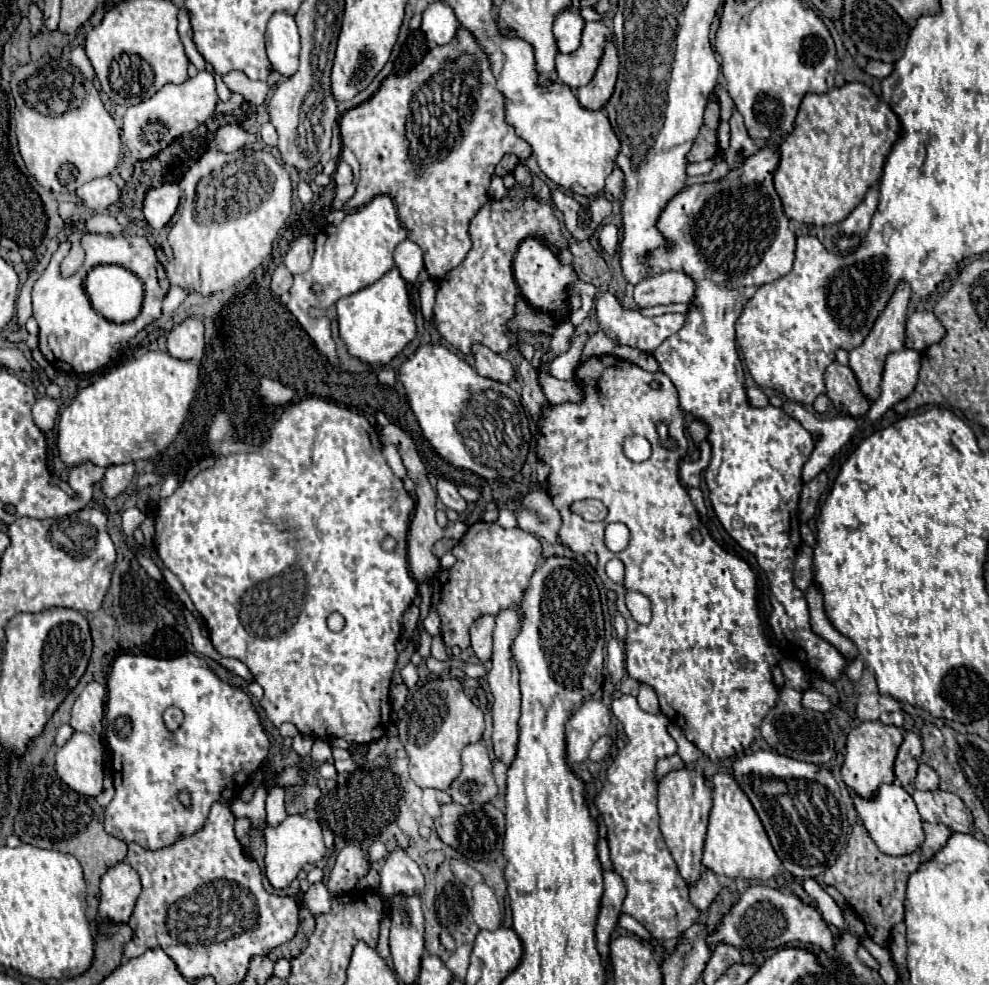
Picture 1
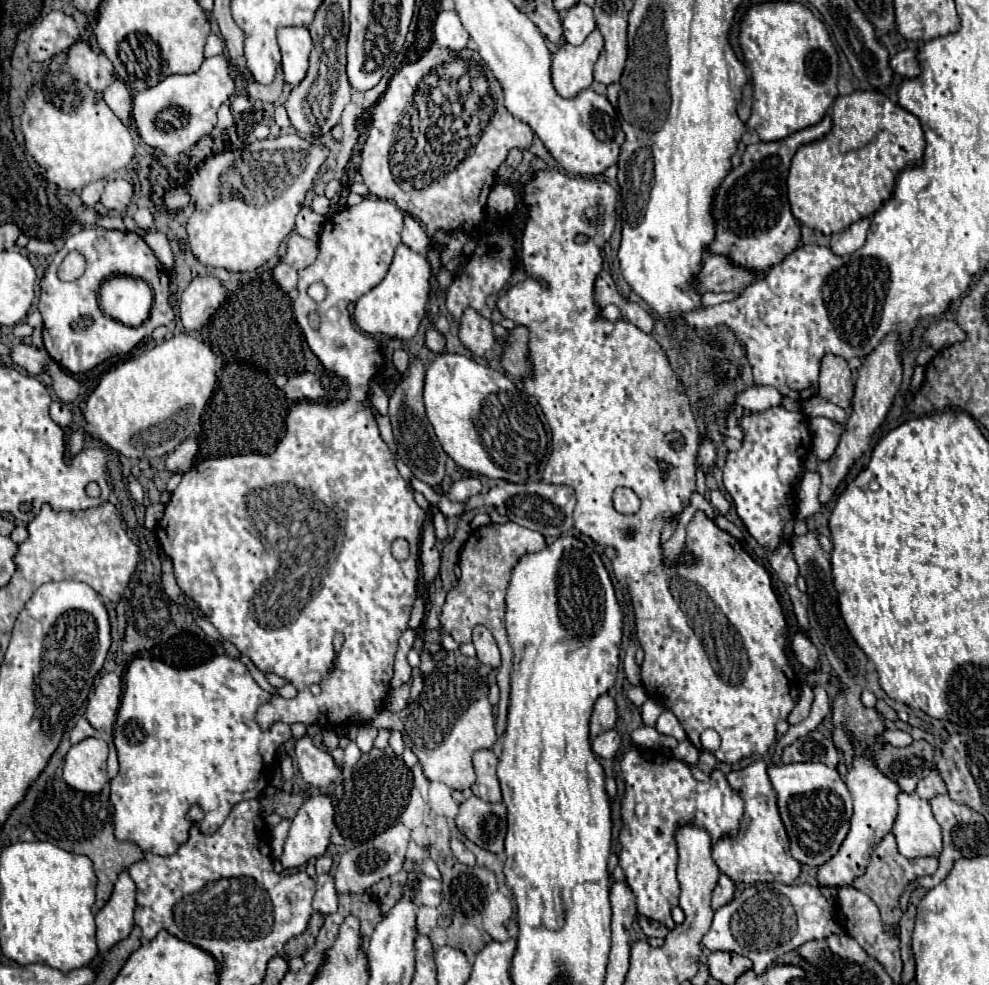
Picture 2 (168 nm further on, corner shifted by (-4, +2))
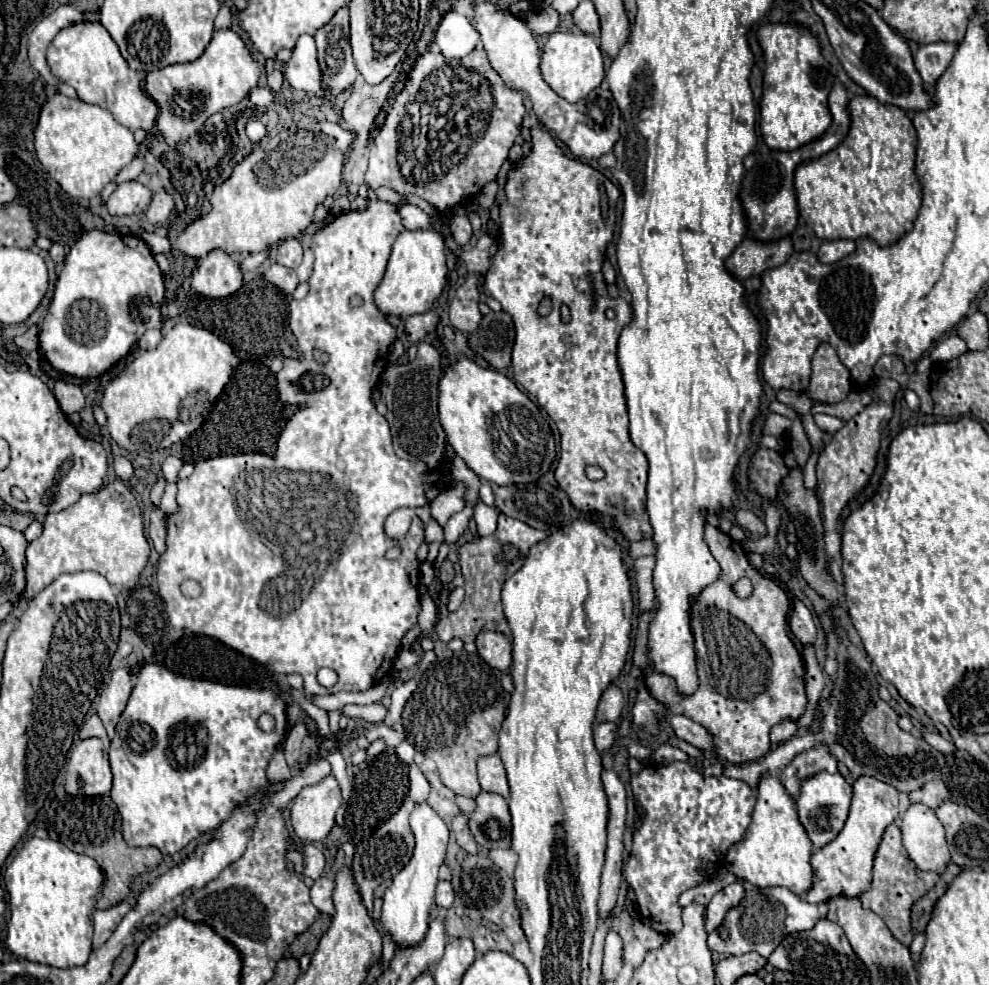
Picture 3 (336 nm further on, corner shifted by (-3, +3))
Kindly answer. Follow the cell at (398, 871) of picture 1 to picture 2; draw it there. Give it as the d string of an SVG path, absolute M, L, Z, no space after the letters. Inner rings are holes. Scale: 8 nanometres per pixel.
M420 877L416 885L416 903L418 905L428 905L428 907L438 907L442 901L442 883L430 877Z

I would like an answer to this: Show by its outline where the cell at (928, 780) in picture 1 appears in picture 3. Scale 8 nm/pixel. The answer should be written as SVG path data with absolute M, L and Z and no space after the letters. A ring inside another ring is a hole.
M931 780L931 782L925 782L919 790L911 792L909 794L909 800L911 802L921 802L929 808L937 808L941 802L945 802L949 798L949 790L947 786L943 784L943 780Z

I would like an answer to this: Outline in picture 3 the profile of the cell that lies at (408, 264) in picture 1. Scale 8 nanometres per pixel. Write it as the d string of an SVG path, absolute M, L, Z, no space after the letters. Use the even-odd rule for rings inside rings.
M403 204L399 206L399 214L401 214L405 230L427 230L429 228L431 218L419 206Z

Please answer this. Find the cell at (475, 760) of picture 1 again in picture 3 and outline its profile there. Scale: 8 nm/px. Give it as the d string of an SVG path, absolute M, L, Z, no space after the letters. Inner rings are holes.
M497 754L493 756L481 756L477 762L477 772L479 772L479 784L481 790L499 794L503 798L509 798L509 786L505 778L505 768L503 762Z

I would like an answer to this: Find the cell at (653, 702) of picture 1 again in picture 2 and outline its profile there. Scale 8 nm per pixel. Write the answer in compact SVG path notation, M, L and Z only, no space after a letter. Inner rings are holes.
M662 711L660 719L656 723L656 729L658 729L658 733L668 735L668 737L674 737L678 741L684 741L686 739L686 731L682 729L682 725L678 723L678 719L670 711Z

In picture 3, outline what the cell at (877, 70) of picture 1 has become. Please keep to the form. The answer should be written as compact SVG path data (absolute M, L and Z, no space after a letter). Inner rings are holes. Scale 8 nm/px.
M933 42L933 44L925 44L921 46L915 56L915 68L921 74L925 84L933 84L949 66L953 54L955 54L957 44L945 44L945 42Z

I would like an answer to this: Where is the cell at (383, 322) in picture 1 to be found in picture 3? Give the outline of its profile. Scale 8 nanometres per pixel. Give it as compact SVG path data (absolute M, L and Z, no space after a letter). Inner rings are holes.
M433 228L413 232L405 230L397 236L393 244L387 272L375 290L375 306L379 308L381 314L397 316L401 320L415 314L423 314L439 298L445 282L447 282L447 262L443 236Z

